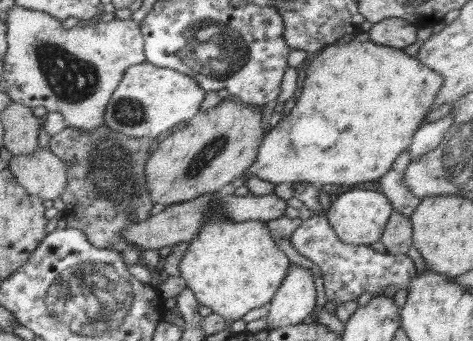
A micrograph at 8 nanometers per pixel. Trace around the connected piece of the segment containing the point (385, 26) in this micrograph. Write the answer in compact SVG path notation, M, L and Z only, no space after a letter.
M397 17L373 23L367 31L372 43L402 50L416 41L417 26Z

